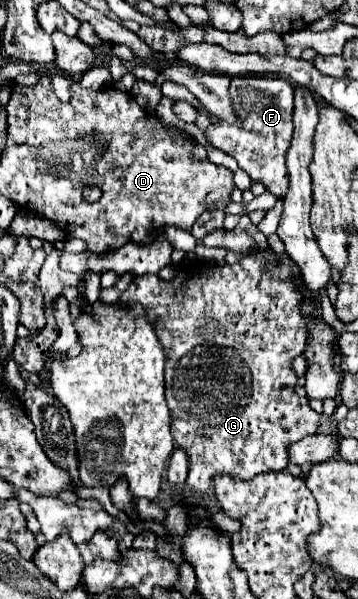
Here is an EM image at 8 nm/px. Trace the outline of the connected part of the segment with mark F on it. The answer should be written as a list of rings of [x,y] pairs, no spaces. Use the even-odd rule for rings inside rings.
[[[231,77],[229,85],[231,107],[237,119],[235,125],[227,121],[211,123],[205,129],[205,139],[211,147],[231,155],[239,167],[251,177],[251,181],[259,181],[265,185],[269,193],[283,199],[285,191],[289,191],[289,175],[285,167],[285,153],[293,135],[293,87],[285,79],[255,79],[255,77]]]

